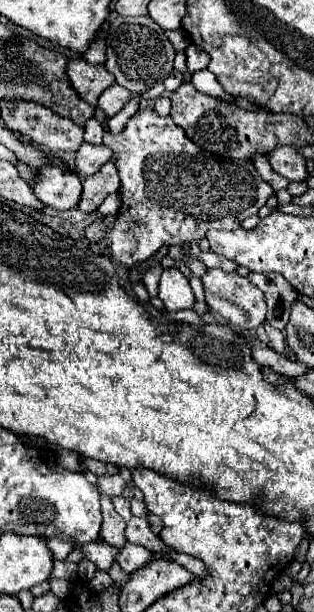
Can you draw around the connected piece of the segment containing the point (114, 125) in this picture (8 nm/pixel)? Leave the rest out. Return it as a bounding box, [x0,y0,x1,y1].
[109,98,139,132]

